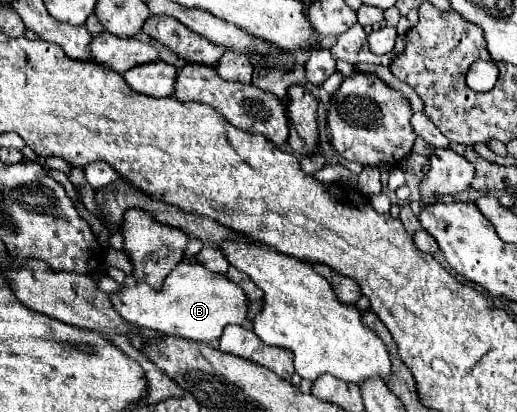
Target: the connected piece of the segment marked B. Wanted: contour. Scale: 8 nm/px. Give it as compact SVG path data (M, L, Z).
M181 261L167 275L167 279L163 281L163 287L159 291L147 283L135 283L131 287L123 285L117 293L111 295L111 303L113 303L113 309L121 317L139 317L139 327L143 327L143 329L153 329L153 331L161 331L163 335L177 335L177 337L201 341L201 343L219 339L223 329L231 323L243 325L247 321L247 299L245 299L245 293L235 283L231 283L225 275L205 269L199 263L185 263L185 261Z

